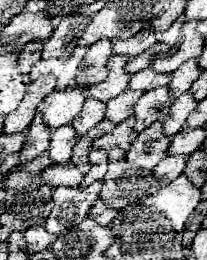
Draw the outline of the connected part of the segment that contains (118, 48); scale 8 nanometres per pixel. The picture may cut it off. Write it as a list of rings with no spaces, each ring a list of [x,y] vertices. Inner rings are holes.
[[[146,27],[146,29],[142,29],[140,33],[136,33],[134,37],[126,39],[126,41],[118,41],[118,43],[114,45],[114,53],[116,53],[116,55],[124,53],[124,55],[128,55],[128,57],[136,57],[136,55],[144,53],[148,47],[152,47],[154,43],[156,43],[154,31],[152,31],[152,27]]]

